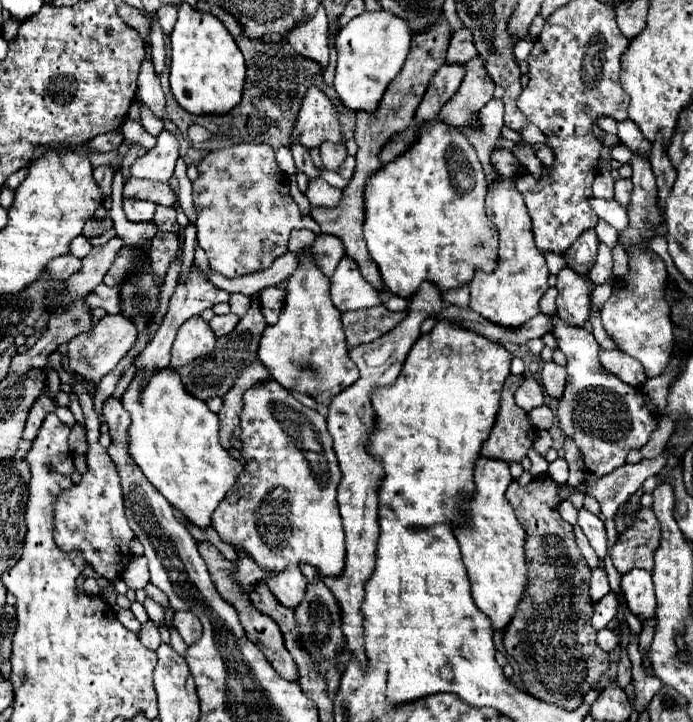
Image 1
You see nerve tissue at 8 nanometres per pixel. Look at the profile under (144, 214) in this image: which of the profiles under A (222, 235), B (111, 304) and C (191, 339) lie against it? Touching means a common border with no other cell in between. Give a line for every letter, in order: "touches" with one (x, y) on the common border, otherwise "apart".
A: apart
B: apart
C: apart

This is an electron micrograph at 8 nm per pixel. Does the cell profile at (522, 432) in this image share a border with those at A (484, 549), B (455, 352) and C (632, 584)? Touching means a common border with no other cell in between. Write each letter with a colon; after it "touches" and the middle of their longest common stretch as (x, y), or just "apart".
A: touches (494, 458)
B: touches (495, 414)
C: apart

